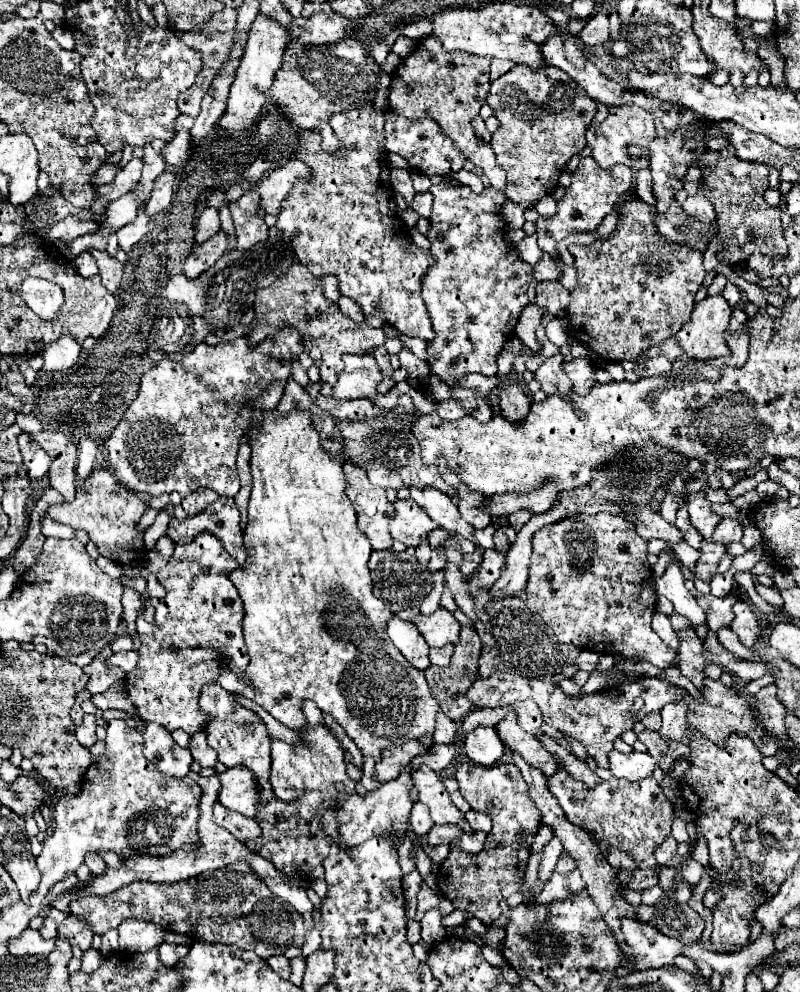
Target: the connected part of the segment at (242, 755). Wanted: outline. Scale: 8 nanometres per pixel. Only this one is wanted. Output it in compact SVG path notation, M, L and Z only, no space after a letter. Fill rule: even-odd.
M204 684L204 688L200 690L200 710L210 718L210 722L204 726L206 734L208 734L208 744L218 752L218 760L224 764L224 766L248 766L254 776L258 778L258 784L260 784L260 792L262 792L262 798L260 802L266 804L274 798L274 792L270 788L270 782L268 782L268 776L270 776L270 738L268 738L268 732L266 732L266 726L260 722L260 718L240 706L222 686L218 684Z

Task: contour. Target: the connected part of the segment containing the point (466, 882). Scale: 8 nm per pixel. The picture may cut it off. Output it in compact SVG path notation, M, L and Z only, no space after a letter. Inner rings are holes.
M472 762L460 764L454 772L462 798L474 812L488 814L492 818L492 830L486 836L484 848L478 854L468 854L458 846L458 840L450 842L448 858L438 866L436 882L440 894L448 898L454 908L472 912L482 924L490 926L500 918L500 890L510 882L520 882L530 858L530 846L540 828L540 810L528 796L528 786L514 764L478 766Z

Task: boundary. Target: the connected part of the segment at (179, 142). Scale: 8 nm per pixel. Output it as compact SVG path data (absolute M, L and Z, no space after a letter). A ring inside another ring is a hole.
M180 130L176 132L176 136L160 150L160 156L166 160L166 164L180 166L180 162L184 162L192 152L190 146L190 132L188 130Z

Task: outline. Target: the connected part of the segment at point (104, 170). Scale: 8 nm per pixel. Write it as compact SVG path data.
M104 162L102 166L100 166L100 170L96 172L96 176L92 178L92 182L96 184L96 186L102 186L102 184L108 184L108 182L112 182L114 180L114 176L116 176L116 172L120 170L120 166L118 164L110 164L110 162Z

